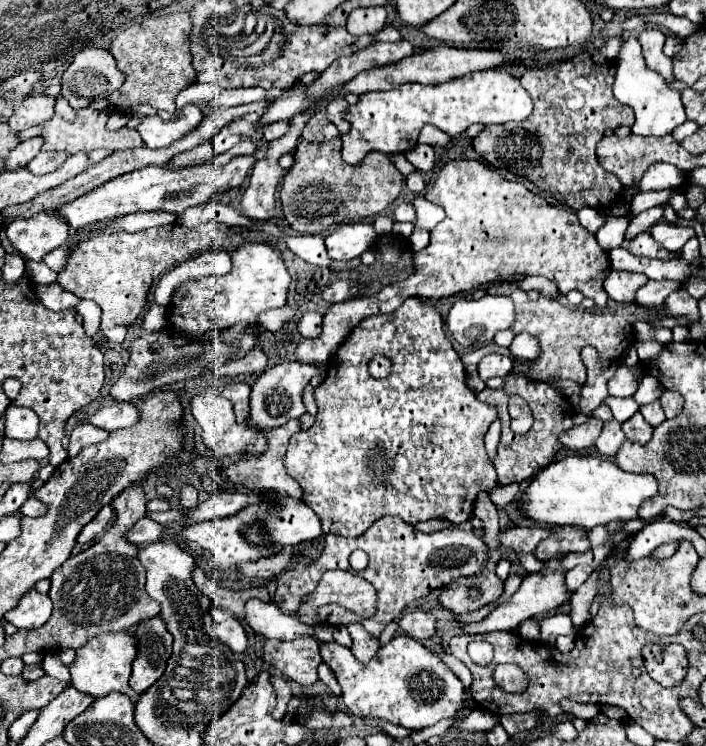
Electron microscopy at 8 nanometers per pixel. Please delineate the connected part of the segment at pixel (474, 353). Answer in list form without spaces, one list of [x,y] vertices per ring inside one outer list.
[[[487,344],[463,352],[463,354],[461,354],[461,360],[463,360],[465,366],[477,366],[477,362],[479,362],[485,354],[489,354],[489,352],[504,354],[510,357],[509,348],[500,347],[497,344]]]

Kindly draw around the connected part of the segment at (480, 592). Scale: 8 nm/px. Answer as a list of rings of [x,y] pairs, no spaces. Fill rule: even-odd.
[[[489,566],[481,574],[467,578],[461,576],[455,580],[453,586],[441,588],[439,602],[455,614],[467,614],[489,602],[495,602],[501,592],[503,592],[503,582],[497,578],[495,568]]]

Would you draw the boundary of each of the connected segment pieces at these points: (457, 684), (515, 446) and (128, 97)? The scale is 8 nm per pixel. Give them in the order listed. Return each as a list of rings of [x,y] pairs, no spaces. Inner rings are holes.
[[[395,636],[377,650],[369,664],[357,662],[351,650],[337,642],[321,644],[321,658],[333,670],[343,690],[341,698],[355,716],[385,718],[407,730],[423,730],[443,718],[453,718],[463,706],[463,682],[437,654],[429,652],[411,636]]]
[[[513,372],[505,378],[505,386],[499,390],[493,388],[485,388],[483,392],[479,392],[479,400],[481,402],[489,402],[493,406],[497,406],[499,410],[499,420],[503,424],[503,434],[501,434],[501,442],[497,448],[497,456],[495,456],[495,470],[497,470],[497,486],[509,486],[517,480],[527,480],[533,474],[539,472],[539,468],[545,468],[547,464],[553,462],[555,452],[561,448],[557,442],[559,432],[569,430],[573,426],[573,410],[569,406],[569,400],[561,394],[557,394],[549,384],[545,382],[533,382],[527,380],[525,376],[513,376]],[[511,394],[519,394],[523,400],[527,400],[531,412],[533,412],[533,426],[527,434],[513,434],[509,428],[509,412],[507,412],[507,400]]]
[[[177,12],[161,18],[149,18],[143,24],[135,24],[121,32],[113,44],[111,54],[117,60],[119,70],[125,74],[123,86],[113,96],[111,110],[127,110],[133,106],[153,106],[157,112],[175,114],[175,96],[179,90],[195,82],[197,72],[191,66],[189,54],[189,32],[191,32],[191,14]]]

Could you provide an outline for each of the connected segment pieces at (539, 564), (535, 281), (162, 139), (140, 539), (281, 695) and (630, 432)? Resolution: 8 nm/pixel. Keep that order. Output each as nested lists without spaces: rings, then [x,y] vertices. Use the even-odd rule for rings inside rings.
[[[523,554],[523,556],[519,558],[519,562],[523,564],[523,568],[525,568],[527,572],[539,572],[539,570],[543,570],[543,566],[547,566],[547,562],[539,560],[539,558],[533,556],[533,554]]]
[[[543,276],[523,278],[523,280],[519,280],[519,282],[517,282],[517,286],[521,286],[525,292],[527,292],[527,290],[539,290],[541,294],[545,294],[545,296],[549,296],[549,298],[557,298],[557,296],[559,296],[559,292],[557,292],[555,284],[553,284],[553,282],[549,282],[547,278],[543,278]]]
[[[187,104],[181,110],[179,118],[173,120],[163,120],[159,116],[147,116],[139,126],[139,134],[145,142],[145,146],[149,148],[163,148],[173,144],[175,140],[183,138],[185,134],[189,134],[193,128],[197,128],[203,120],[203,112],[199,106],[195,104]]]
[[[145,516],[139,522],[135,522],[133,528],[129,528],[125,532],[125,540],[133,542],[133,544],[151,544],[161,536],[161,530],[163,530],[161,524],[157,524]]]
[[[271,676],[271,682],[273,682],[273,688],[275,688],[275,694],[277,694],[277,706],[275,710],[271,712],[271,716],[275,720],[281,720],[287,712],[287,704],[289,700],[293,698],[293,692],[291,692],[291,684],[285,676]]]
[[[637,412],[635,416],[631,416],[627,422],[623,422],[623,432],[627,434],[629,440],[637,442],[637,444],[647,444],[651,434],[653,434],[653,428],[643,420],[643,416]]]

